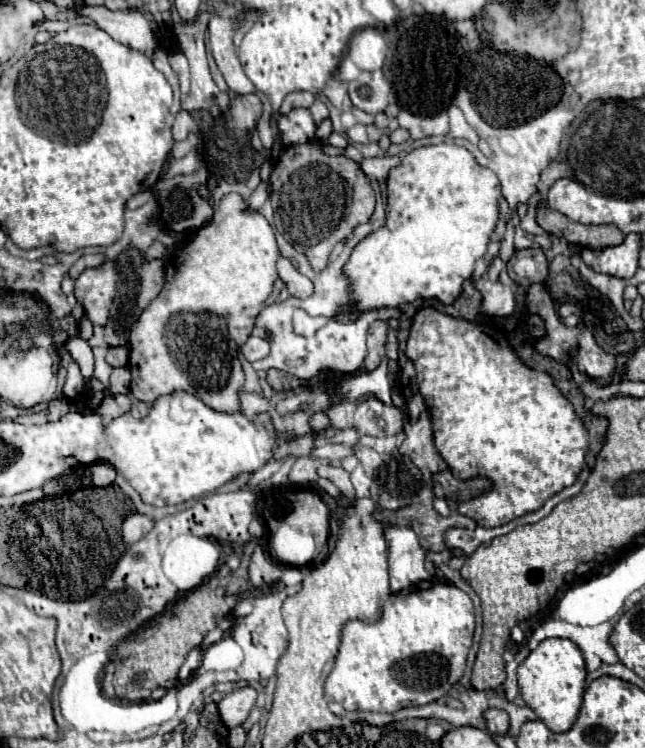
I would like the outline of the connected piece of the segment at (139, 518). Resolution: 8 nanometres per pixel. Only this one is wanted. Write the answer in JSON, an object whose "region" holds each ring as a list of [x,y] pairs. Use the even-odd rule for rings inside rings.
{"region":[[[139,513],[127,517],[123,521],[123,539],[125,539],[125,543],[127,545],[137,543],[143,535],[147,535],[153,529],[153,525],[155,525],[153,519],[149,519],[145,515],[139,515]]]}

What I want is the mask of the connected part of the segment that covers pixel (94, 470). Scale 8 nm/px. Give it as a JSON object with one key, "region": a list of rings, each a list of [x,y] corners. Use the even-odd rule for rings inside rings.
{"region":[[[95,463],[91,467],[91,481],[97,487],[107,487],[115,481],[115,469],[107,463]]]}

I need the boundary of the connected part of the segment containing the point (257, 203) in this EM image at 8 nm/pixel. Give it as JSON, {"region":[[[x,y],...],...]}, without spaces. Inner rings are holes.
{"region":[[[261,183],[261,185],[255,189],[255,193],[251,195],[251,199],[247,199],[249,211],[259,211],[259,209],[263,207],[263,203],[267,201],[267,197],[269,197],[269,185],[267,185],[267,183]]]}

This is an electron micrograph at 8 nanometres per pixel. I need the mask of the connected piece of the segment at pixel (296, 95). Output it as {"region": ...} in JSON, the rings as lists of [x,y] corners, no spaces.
{"region":[[[293,91],[293,95],[287,95],[283,99],[283,105],[281,105],[281,111],[279,115],[287,115],[291,109],[295,107],[311,107],[311,103],[315,101],[315,95],[313,93],[307,93],[307,91]]]}

